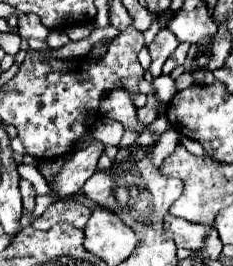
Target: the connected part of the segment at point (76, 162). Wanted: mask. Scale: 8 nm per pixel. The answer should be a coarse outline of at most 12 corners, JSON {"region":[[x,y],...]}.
{"region":[[103,143],[73,151],[37,195],[33,213],[23,211],[21,227],[29,227],[57,199],[77,195],[95,173]]}

